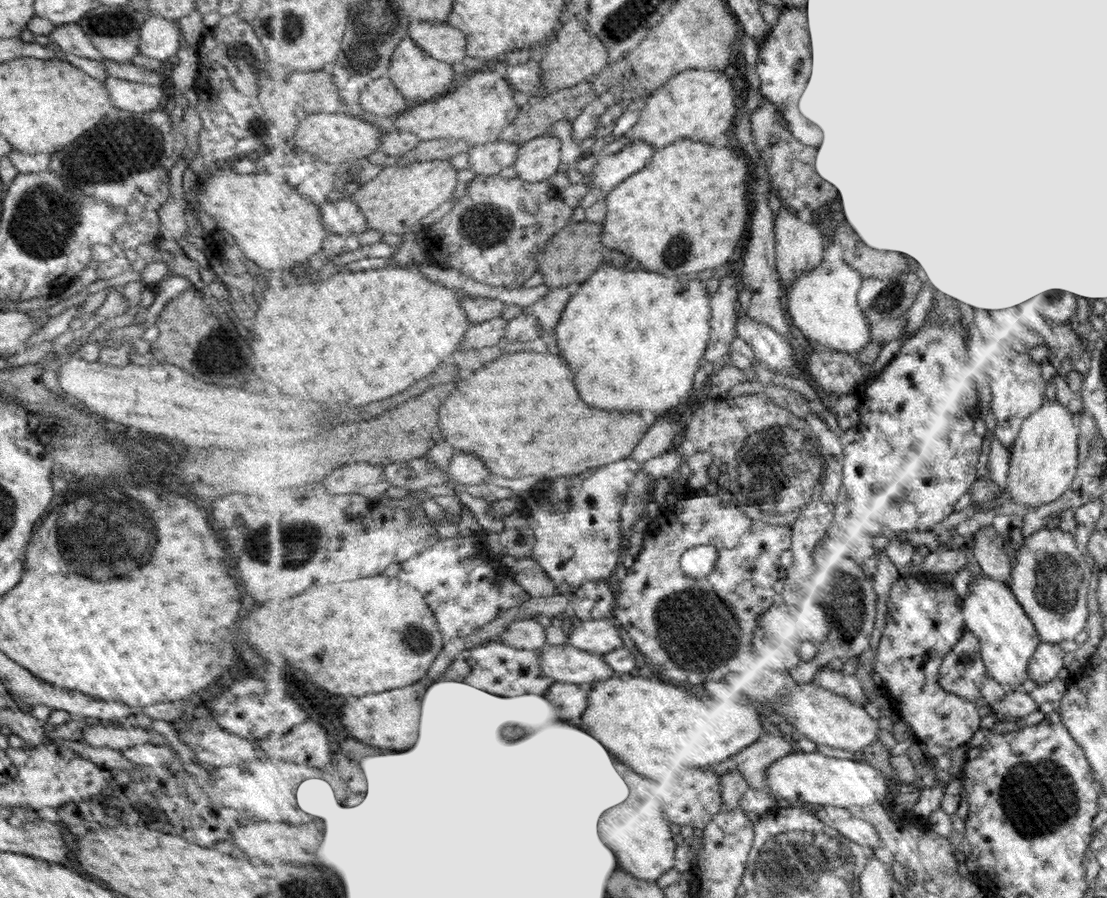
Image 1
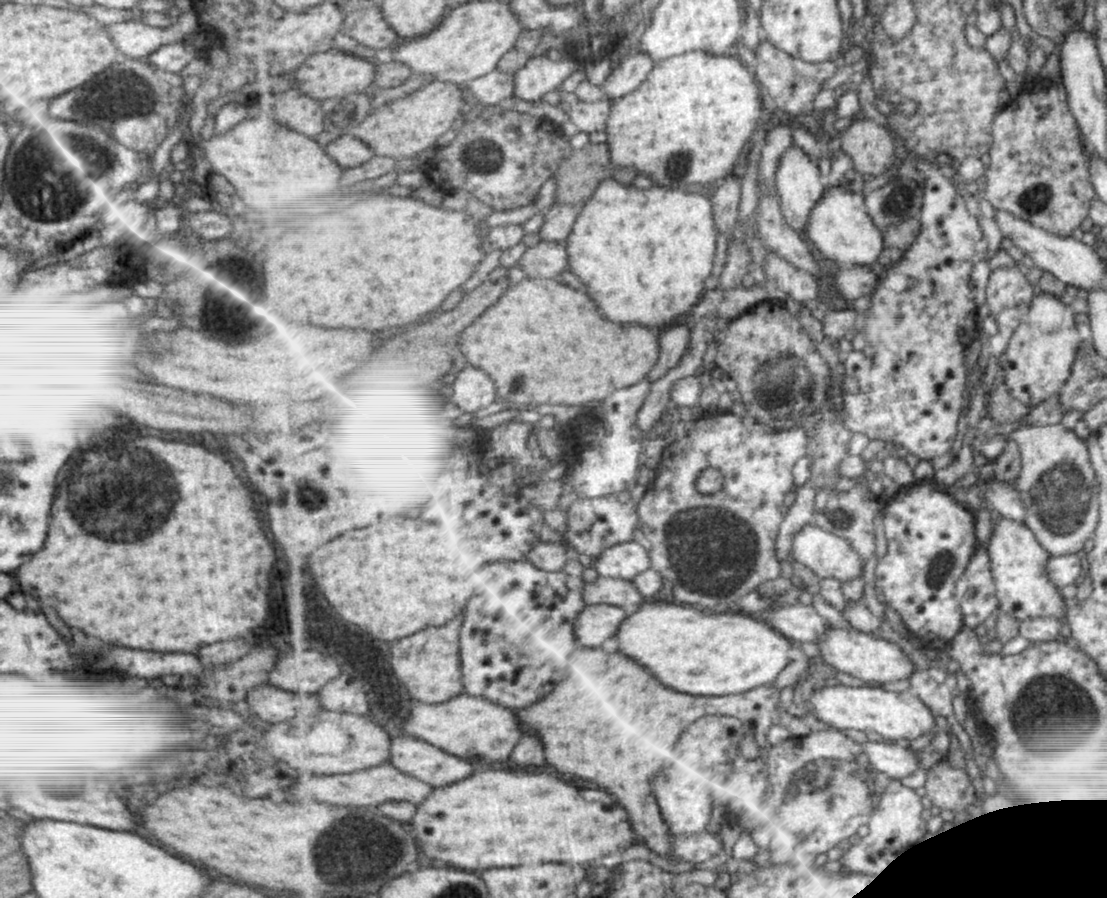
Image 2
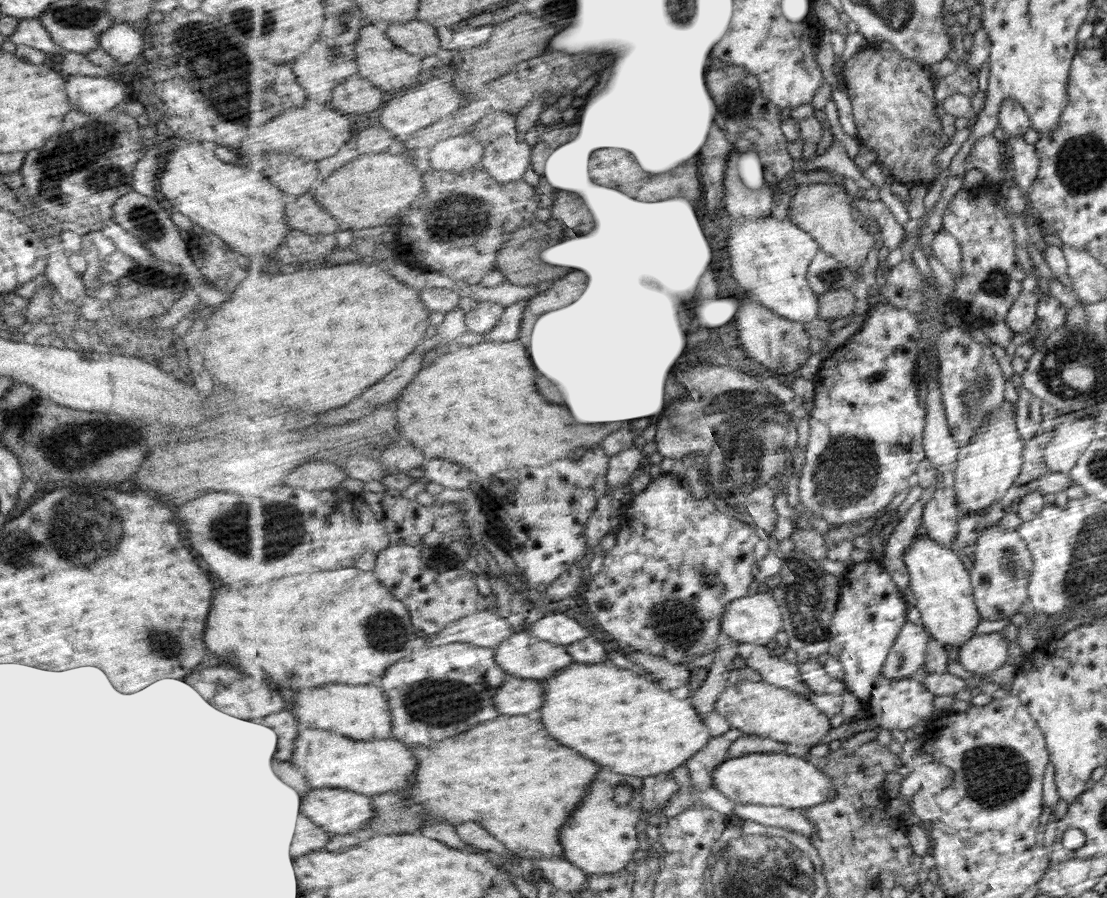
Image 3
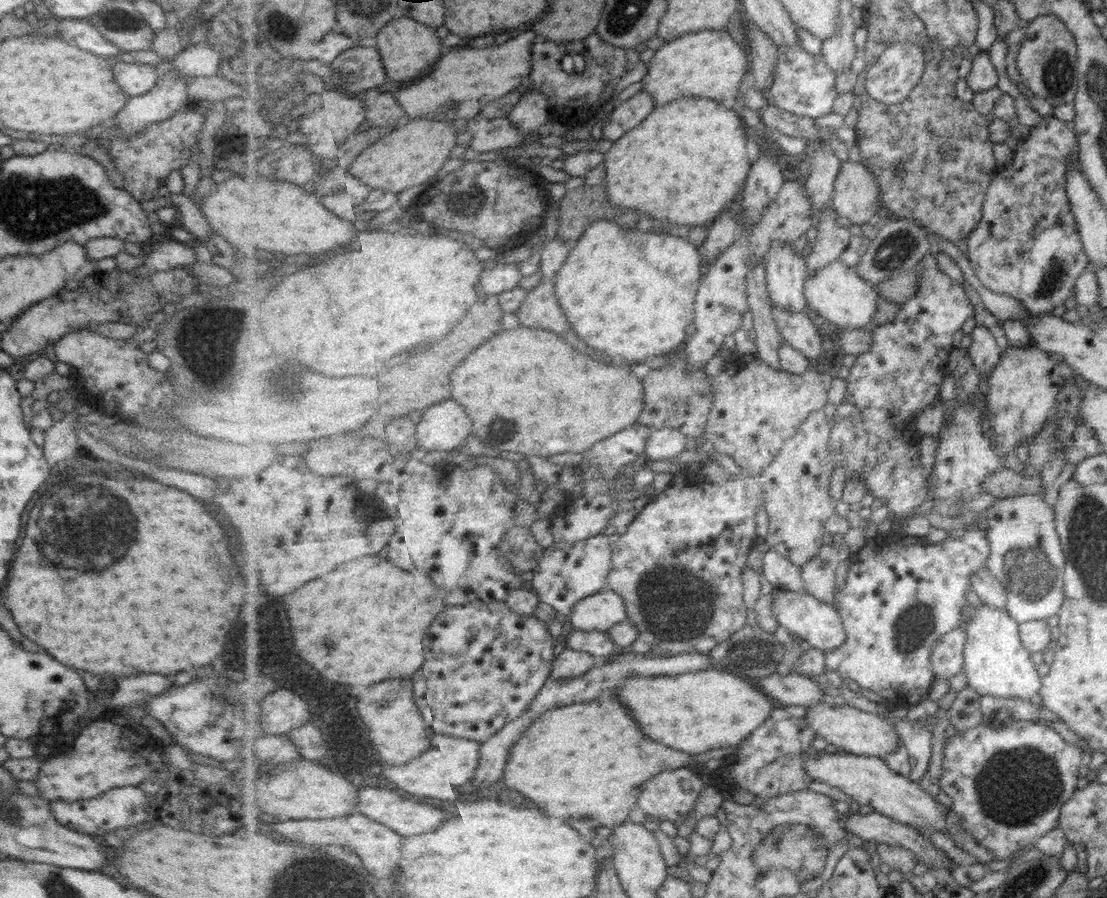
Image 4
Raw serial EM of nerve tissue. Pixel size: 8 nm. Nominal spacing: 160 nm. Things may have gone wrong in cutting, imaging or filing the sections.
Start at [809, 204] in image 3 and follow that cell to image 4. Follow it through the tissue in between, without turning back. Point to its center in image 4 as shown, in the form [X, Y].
[857, 192]

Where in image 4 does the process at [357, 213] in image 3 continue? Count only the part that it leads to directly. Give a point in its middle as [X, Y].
[411, 155]

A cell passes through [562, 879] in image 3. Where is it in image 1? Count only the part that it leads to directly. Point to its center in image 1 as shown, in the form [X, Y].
[621, 886]

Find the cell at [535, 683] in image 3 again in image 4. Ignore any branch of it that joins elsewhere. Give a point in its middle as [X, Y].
[573, 663]

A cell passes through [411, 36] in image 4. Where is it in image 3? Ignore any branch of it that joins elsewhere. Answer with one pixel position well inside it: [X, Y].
[381, 62]

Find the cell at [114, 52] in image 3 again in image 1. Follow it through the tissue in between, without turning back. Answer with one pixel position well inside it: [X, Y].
[158, 38]

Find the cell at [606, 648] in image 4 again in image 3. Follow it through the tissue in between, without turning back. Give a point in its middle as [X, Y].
[524, 655]

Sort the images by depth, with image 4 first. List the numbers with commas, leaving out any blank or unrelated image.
4, 2, 1, 3

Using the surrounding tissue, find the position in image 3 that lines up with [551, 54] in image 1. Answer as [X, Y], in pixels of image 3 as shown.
[516, 25]

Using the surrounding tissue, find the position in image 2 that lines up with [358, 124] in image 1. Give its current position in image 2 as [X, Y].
[344, 60]

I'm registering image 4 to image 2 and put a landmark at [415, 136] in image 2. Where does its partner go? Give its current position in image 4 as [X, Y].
[395, 177]

